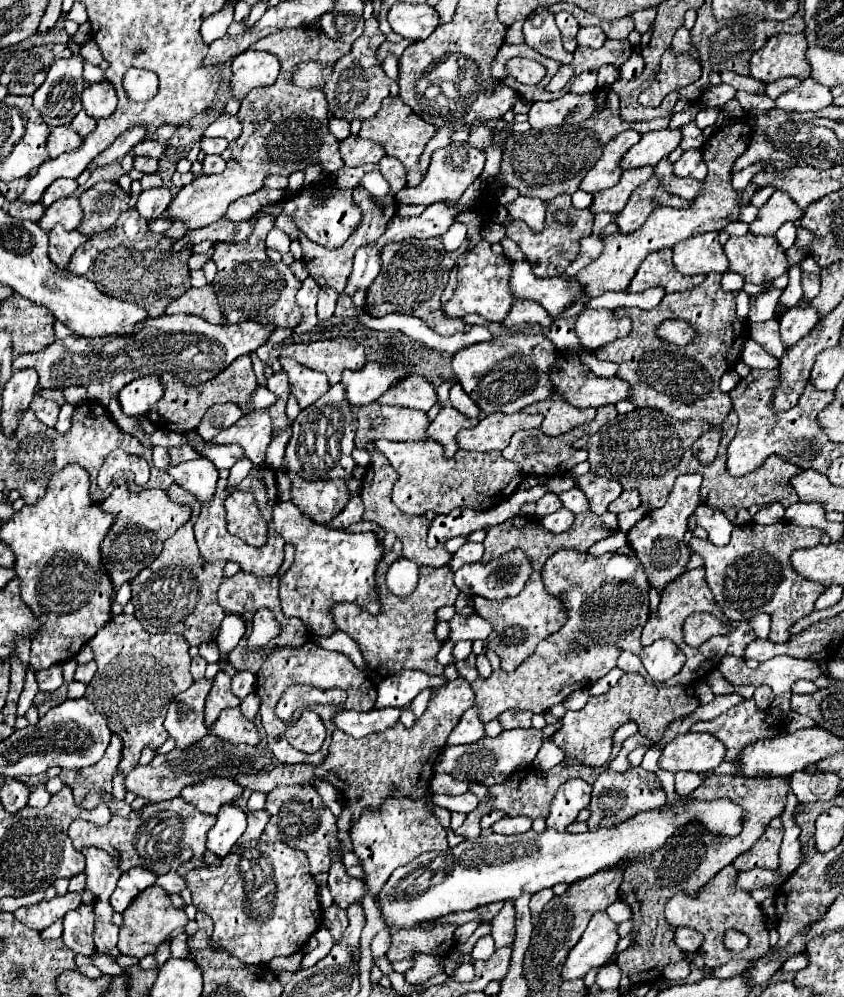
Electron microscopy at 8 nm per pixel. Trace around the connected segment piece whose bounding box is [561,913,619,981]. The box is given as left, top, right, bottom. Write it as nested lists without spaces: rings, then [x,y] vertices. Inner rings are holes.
[[[597,913],[563,961],[561,981],[583,979],[591,969],[603,967],[615,953],[617,941],[617,925],[607,917],[607,913]]]

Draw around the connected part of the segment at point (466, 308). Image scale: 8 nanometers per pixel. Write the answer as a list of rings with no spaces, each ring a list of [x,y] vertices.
[[[479,241],[479,245],[459,261],[457,289],[455,295],[443,305],[443,313],[453,319],[463,319],[469,313],[477,313],[487,321],[503,321],[513,305],[513,295],[507,287],[509,273],[511,261],[503,255],[493,255],[491,245],[487,241]]]

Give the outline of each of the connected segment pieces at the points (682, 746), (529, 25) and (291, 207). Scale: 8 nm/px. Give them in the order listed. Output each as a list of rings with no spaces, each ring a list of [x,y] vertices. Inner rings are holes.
[[[685,733],[669,741],[659,757],[659,767],[677,771],[713,771],[725,757],[725,745],[711,733]]]
[[[537,7],[527,17],[527,21],[523,23],[523,35],[525,43],[541,55],[559,63],[573,61],[573,53],[563,51],[563,45],[559,45],[559,29],[553,21],[553,13],[549,11],[549,7]]]
[[[325,179],[323,183],[315,183],[299,189],[297,193],[293,193],[293,197],[285,195],[281,201],[267,205],[265,209],[261,209],[261,213],[257,213],[257,217],[263,217],[265,213],[273,213],[273,217],[279,217],[281,213],[285,213],[293,219],[297,229],[303,231],[311,241],[335,249],[349,239],[349,235],[355,231],[355,227],[361,221],[361,211],[353,203],[351,193],[353,193],[351,189],[337,189],[333,187],[331,179]]]

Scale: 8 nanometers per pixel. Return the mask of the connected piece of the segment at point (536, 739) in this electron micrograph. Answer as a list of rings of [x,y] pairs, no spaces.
[[[561,719],[555,724],[549,724],[543,729],[515,729],[515,731],[503,731],[497,737],[483,737],[475,743],[469,745],[457,745],[457,747],[445,747],[439,755],[439,761],[435,763],[435,771],[433,773],[449,773],[459,781],[467,781],[467,783],[481,783],[481,785],[499,785],[501,781],[505,781],[505,777],[511,777],[515,771],[527,767],[539,747],[543,745],[543,741],[547,737],[553,735],[555,729],[561,728]]]

